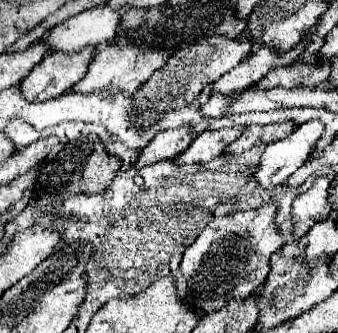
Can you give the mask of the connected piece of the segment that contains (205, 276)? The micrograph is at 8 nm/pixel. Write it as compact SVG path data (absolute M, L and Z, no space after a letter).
M270 201L252 211L236 211L228 217L216 217L184 251L180 271L188 283L184 301L190 311L204 317L206 313L214 313L214 309L222 309L222 305L232 299L242 301L264 283L270 271L268 259L284 243L278 235L274 213L276 203Z

